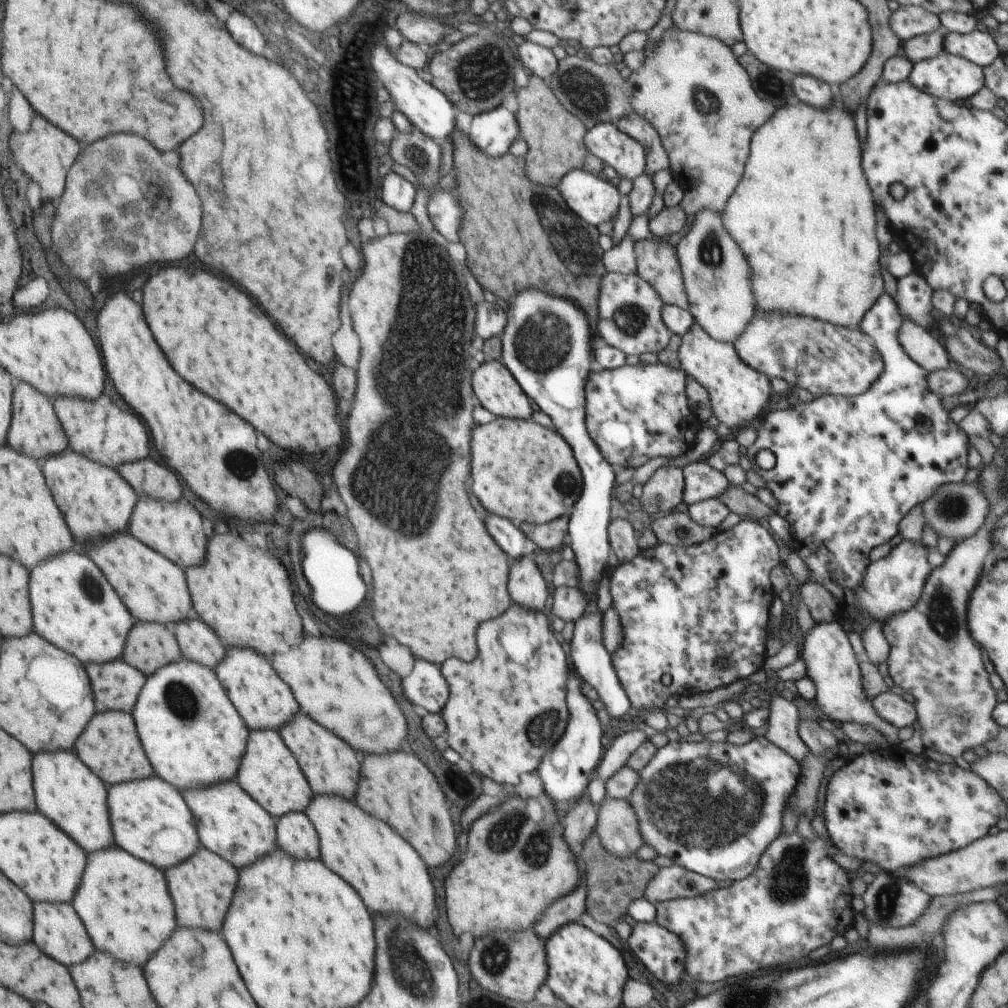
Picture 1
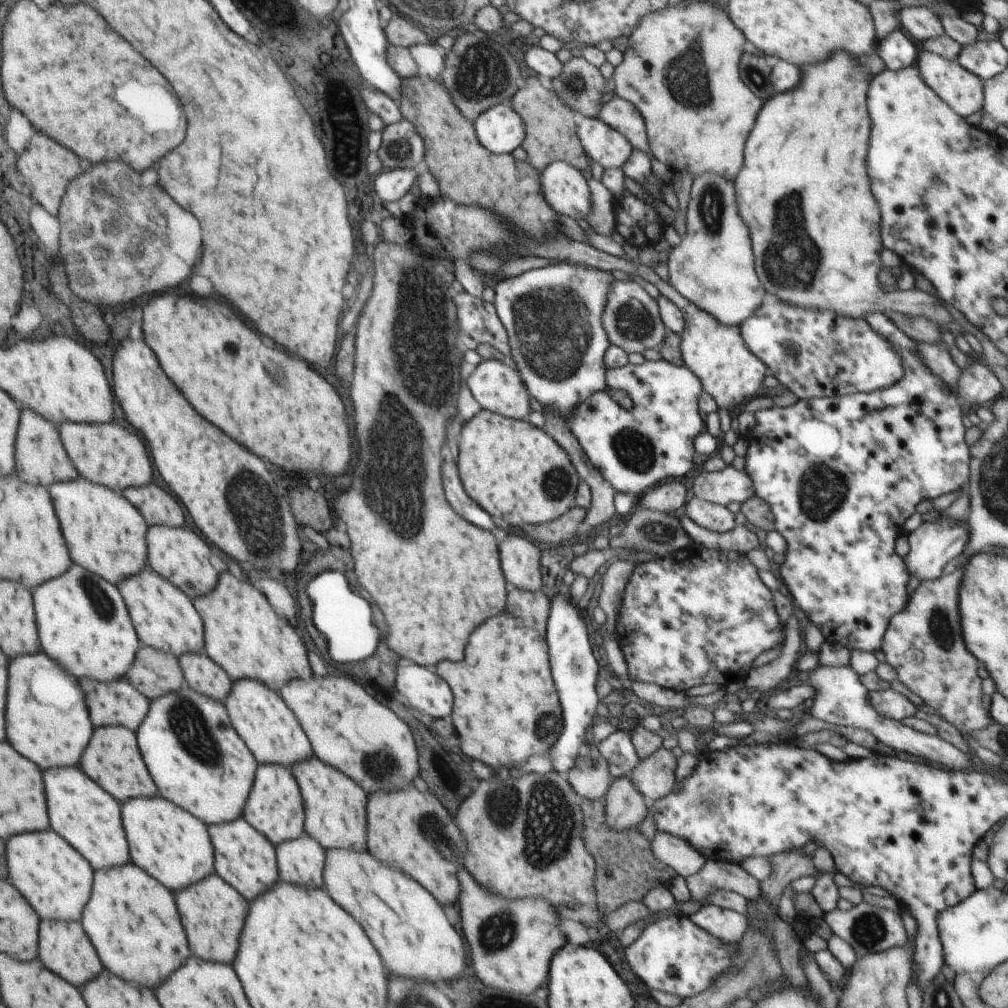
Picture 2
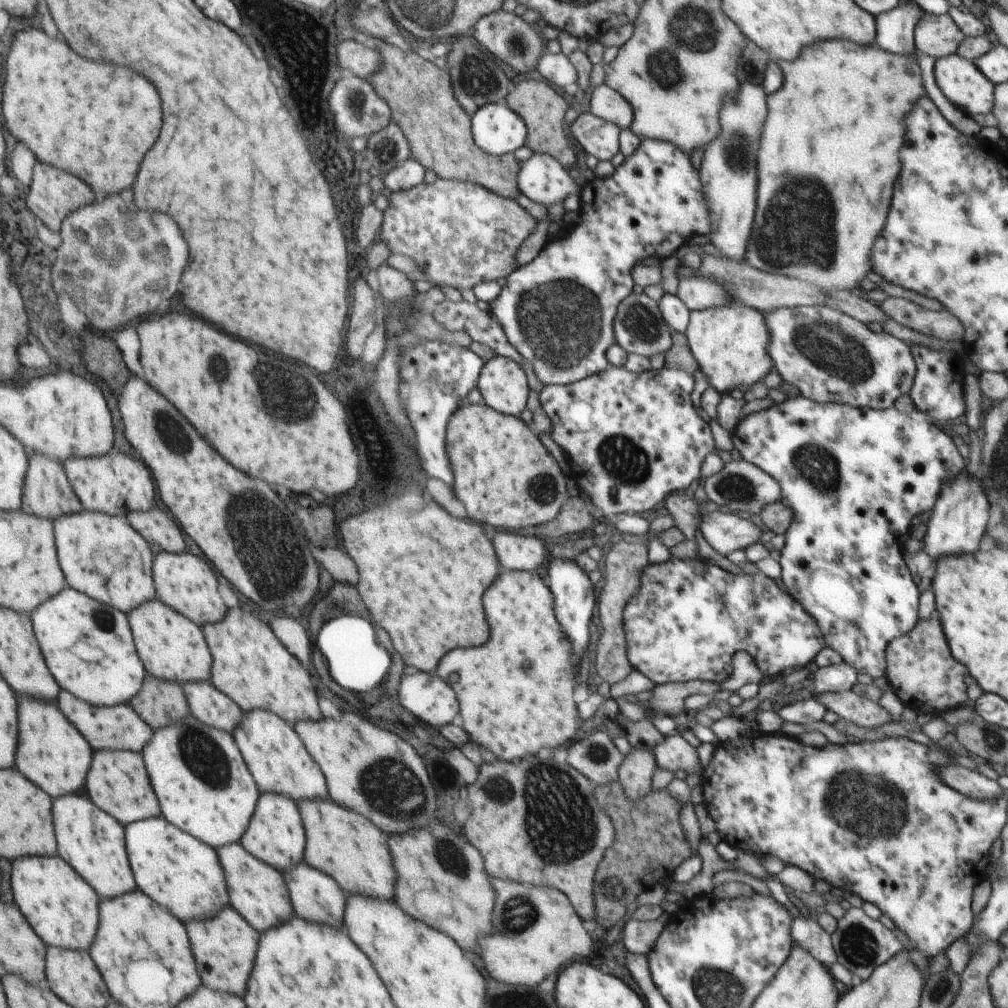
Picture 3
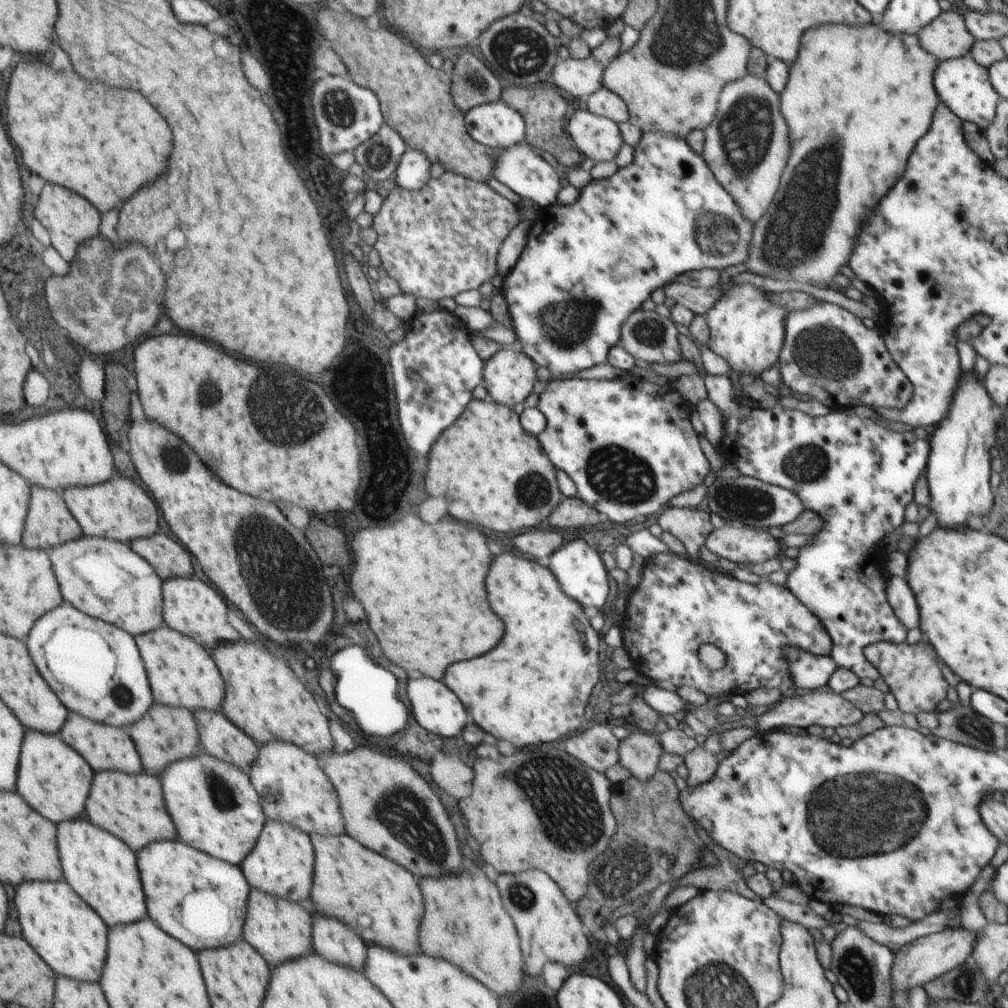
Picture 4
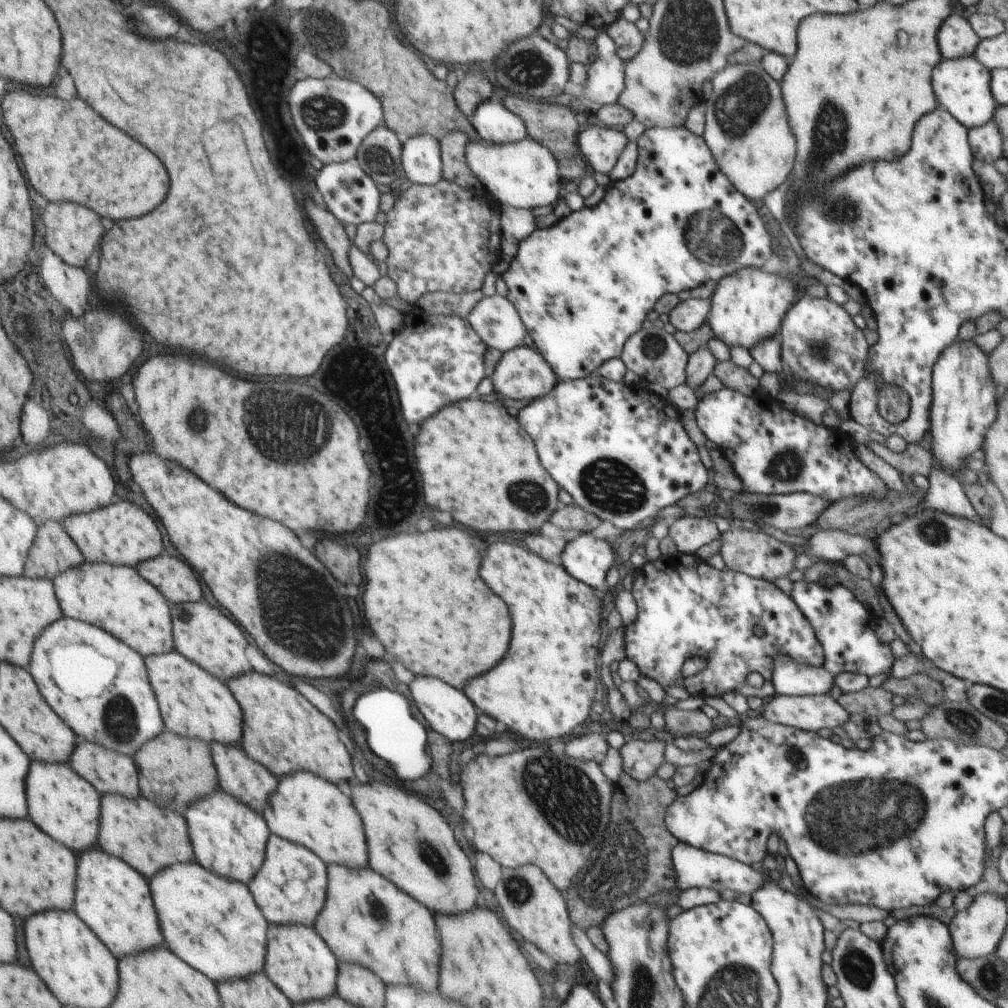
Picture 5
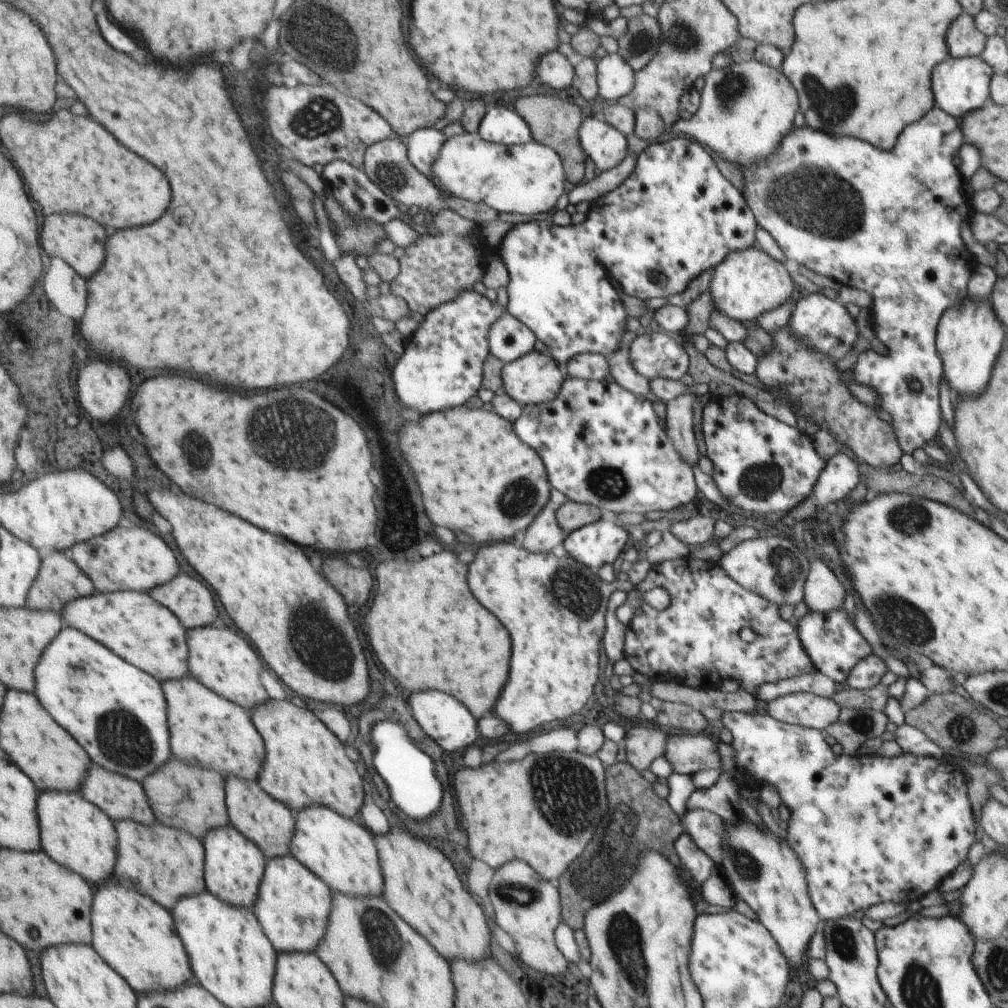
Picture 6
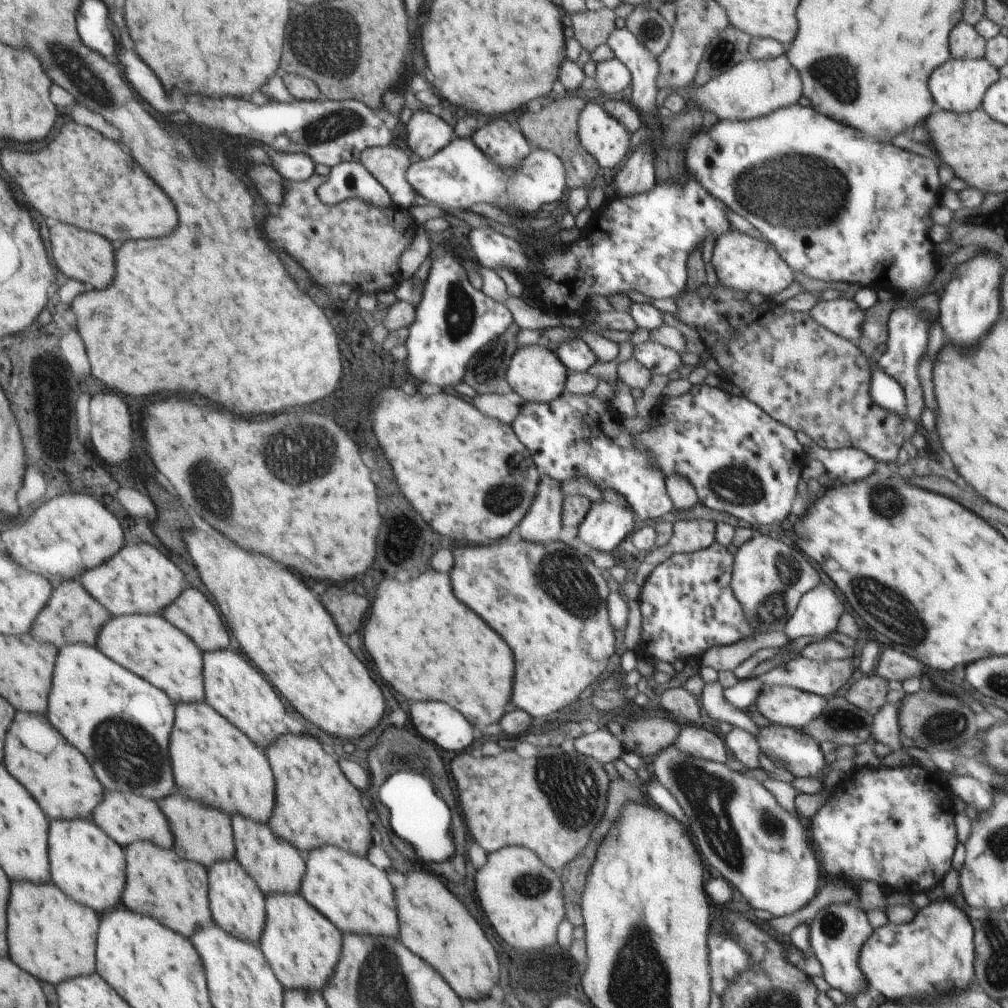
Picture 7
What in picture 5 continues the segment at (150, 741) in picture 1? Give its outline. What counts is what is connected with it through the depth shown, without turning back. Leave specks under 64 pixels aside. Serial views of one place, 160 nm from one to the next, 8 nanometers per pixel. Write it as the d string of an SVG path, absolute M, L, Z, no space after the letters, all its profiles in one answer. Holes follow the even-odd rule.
M218 788L212 795L201 797L189 805L184 816L196 862L218 876L247 886L265 859L270 830L262 815Z

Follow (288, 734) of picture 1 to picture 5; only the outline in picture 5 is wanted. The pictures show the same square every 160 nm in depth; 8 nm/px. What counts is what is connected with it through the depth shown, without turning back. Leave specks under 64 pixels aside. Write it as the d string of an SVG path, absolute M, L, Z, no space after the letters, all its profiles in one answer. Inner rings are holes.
M338 864L326 866L327 895L314 928L328 948L332 948L336 960L372 968L386 986L408 984L420 991L434 992L438 988L442 954L434 916L370 868L348 870Z

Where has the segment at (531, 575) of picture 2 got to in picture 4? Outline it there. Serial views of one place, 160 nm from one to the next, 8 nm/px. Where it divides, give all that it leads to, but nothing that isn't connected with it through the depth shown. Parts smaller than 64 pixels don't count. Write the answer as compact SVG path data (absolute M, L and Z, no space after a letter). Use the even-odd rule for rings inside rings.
M547 527L528 530L528 532L517 535L513 539L513 547L526 557L546 563L550 560L551 554L563 545L562 542L564 538L560 532L556 532L556 529L553 532Z

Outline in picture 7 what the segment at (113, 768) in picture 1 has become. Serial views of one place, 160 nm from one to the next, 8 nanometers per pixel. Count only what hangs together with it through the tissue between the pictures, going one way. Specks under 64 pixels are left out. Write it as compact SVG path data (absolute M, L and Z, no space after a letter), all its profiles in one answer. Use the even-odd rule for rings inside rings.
M136 841L126 848L128 890L123 892L122 904L136 908L156 920L164 920L168 928L190 939L197 929L211 921L207 897L207 870L195 861L180 858L176 851L163 849L150 841Z

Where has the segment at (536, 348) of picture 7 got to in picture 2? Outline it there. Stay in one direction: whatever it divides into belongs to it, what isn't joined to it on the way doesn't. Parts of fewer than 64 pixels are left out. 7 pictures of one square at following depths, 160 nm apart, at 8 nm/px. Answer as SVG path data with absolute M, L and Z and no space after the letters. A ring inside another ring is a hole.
M491 359L480 362L466 382L468 388L472 391L472 396L482 409L507 418L528 420L529 414L532 412L528 390L526 390L518 371L511 368L510 364L504 359L501 361Z

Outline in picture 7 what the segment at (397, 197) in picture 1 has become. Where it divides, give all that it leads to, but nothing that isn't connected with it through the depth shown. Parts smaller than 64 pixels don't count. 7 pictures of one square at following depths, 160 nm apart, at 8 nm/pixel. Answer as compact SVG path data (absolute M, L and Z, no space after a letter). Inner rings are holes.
M423 109L411 114L406 131L412 160L434 156L451 143L455 134L450 124L433 112Z

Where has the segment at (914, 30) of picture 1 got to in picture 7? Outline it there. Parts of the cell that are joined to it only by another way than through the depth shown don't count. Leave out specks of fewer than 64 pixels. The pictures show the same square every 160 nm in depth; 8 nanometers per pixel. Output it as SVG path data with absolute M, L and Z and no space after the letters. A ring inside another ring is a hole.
M963 20L950 31L949 51L952 59L979 59L985 56L987 41L975 29L975 26Z

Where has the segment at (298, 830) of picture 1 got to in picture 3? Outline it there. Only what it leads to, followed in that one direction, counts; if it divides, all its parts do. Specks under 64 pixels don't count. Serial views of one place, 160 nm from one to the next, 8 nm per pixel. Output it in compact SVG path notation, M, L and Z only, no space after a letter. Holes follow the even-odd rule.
M301 861L290 871L282 873L282 876L288 887L293 908L302 920L308 920L314 924L342 924L344 922L346 896L336 886L336 882L332 882L332 878L326 876L326 873L314 869L305 861Z

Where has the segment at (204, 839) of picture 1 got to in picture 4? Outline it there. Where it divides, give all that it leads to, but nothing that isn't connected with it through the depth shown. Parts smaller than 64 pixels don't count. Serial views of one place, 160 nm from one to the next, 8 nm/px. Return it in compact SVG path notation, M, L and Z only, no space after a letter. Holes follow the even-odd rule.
M251 888L243 938L262 955L270 968L279 967L284 960L292 960L292 956L306 956L312 952L312 923L305 904L296 904Z

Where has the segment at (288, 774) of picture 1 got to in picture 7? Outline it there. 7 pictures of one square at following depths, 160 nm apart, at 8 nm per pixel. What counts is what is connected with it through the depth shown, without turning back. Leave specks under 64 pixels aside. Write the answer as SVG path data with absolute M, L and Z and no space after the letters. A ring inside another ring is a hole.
M273 893L265 903L266 920L259 946L282 988L324 994L323 988L332 978L341 955L343 934L300 893Z

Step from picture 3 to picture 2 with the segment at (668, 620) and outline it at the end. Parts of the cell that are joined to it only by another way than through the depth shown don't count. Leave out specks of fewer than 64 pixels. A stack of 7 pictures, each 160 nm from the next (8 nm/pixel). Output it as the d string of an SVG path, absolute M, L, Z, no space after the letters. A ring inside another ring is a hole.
M693 546L666 554L659 561L639 564L628 578L624 592L620 596L618 616L616 634L625 664L628 666L628 680L630 680L631 684L634 684L634 682L646 682L646 684L656 684L657 686L662 686L662 688L676 690L676 692L686 692L686 690L696 686L708 684L716 685L720 690L723 690L731 683L744 681L754 666L754 660L762 652L775 650L774 648L785 644L784 634L782 634L784 632L784 624L782 624L782 620L778 618L776 613L772 592L762 582L758 568L743 552L726 552L726 550L710 550L705 549L703 546Z

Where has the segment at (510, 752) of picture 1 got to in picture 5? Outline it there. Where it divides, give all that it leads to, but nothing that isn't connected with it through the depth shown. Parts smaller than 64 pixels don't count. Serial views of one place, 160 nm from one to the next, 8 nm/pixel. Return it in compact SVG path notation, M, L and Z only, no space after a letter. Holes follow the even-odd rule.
M496 542L486 550L480 576L492 588L492 592L506 602L512 616L512 640L502 662L484 676L472 680L464 694L476 704L478 710L498 722L504 722L506 730L514 736L518 734L518 738L546 742L566 734L570 736L572 729L588 718L596 694L600 670L596 660L602 638L603 595L579 581L560 562L547 561L518 544L508 542Z

